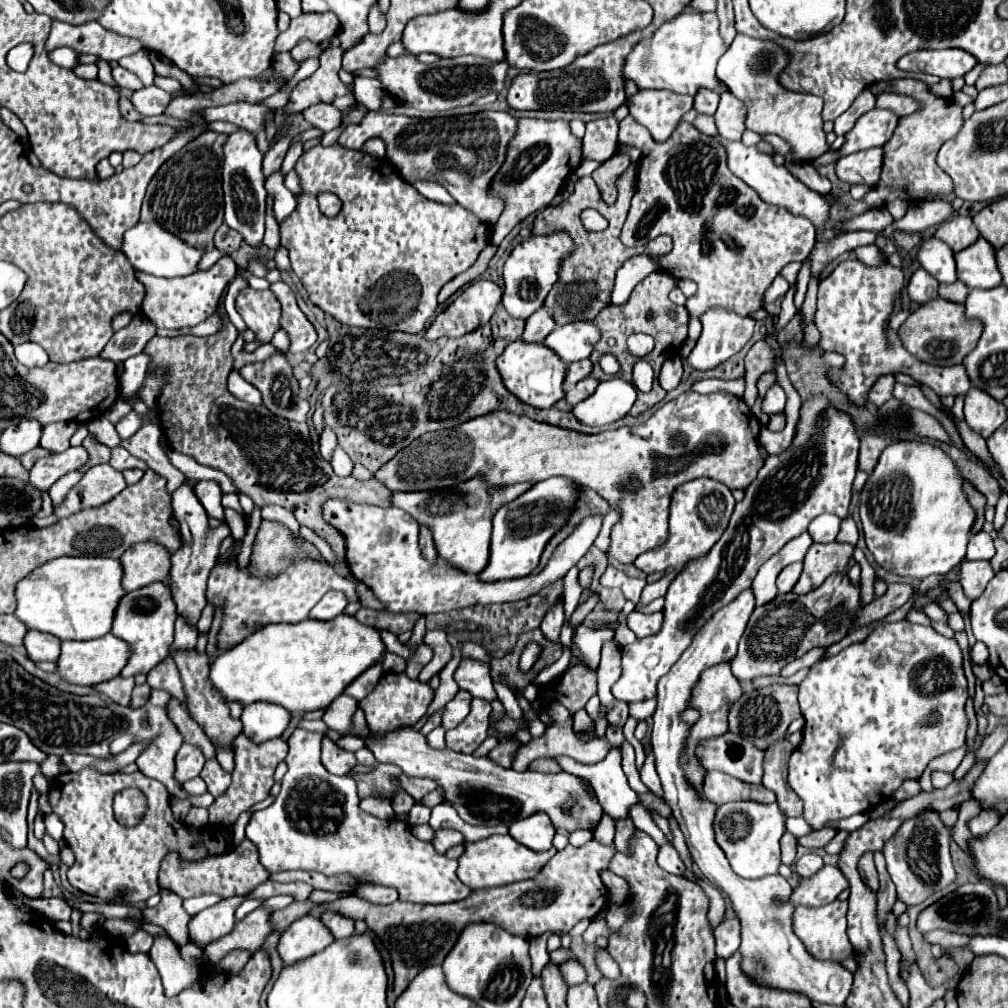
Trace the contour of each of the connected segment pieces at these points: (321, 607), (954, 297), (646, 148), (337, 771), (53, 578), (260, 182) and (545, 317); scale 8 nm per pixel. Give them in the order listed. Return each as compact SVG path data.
M329 591L323 595L323 599L313 607L313 611L309 613L309 617L321 619L321 621L329 621L333 617L337 617L339 613L343 613L345 605L347 605L347 597L341 591Z
M955 281L955 283L941 283L939 285L939 297L945 297L953 303L965 303L969 295L969 287L963 281Z
M613 115L591 121L587 123L583 137L583 157L595 161L609 159L619 141L617 129L619 139L627 139L631 141L627 145L641 149L637 193L631 201L621 241L627 247L639 247L655 239L659 233L667 233L673 237L673 249L669 255L663 255L659 263L645 253L627 259L617 271L611 303L627 303L625 299L629 299L637 283L653 271L664 270L675 279L693 279L697 283L699 289L695 297L687 299L689 313L697 313L697 317L705 307L729 307L739 315L759 311L765 305L763 293L769 289L777 273L791 261L807 259L815 243L811 221L803 215L785 211L785 207L765 203L747 183L741 183L741 179L729 171L721 143L685 121L665 143L653 143L647 129L631 115L627 115L621 125Z
M323 739L323 765L333 775L347 775L356 765L357 760L354 753L339 751L339 747L331 739Z
M59 557L59 559L53 559L41 567L37 567L37 571L29 573L25 579L21 579L21 583L17 583L15 615L21 621L25 621L25 625L29 629L35 629L35 631L43 631L43 633L51 633L51 629L61 629L61 633L65 631L65 635L55 635L61 641L83 641L103 637L105 633L111 631L115 609L117 609L121 597L125 595L121 579L123 579L123 567L121 567L119 559L107 559L107 557Z
M237 131L227 135L225 143L225 165L223 165L223 191L225 191L225 223L239 231L245 243L251 247L261 247L265 233L265 211L267 211L267 191L265 175L261 169L263 153L255 145L255 135L249 131Z
M541 307L527 319L523 339L525 341L543 341L553 329L555 329L555 321L553 321L551 313L547 311L547 307Z

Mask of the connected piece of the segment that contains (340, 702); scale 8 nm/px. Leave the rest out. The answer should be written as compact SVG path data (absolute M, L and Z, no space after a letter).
M349 695L337 697L323 713L323 721L329 729L339 731L341 735L349 735L353 731L353 713L355 713L355 699Z

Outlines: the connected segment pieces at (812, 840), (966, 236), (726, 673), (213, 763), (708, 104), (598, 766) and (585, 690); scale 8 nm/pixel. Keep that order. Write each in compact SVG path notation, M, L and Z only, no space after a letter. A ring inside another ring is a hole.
M821 829L821 831L807 833L803 837L797 837L797 843L807 849L819 849L819 847L825 847L835 835L837 835L835 829Z
M953 215L951 221L945 221L943 225L939 225L935 237L943 239L953 251L961 251L979 239L979 231L971 217Z
M723 663L721 667L705 671L691 697L691 707L701 711L701 725L697 721L697 733L701 731L705 737L723 735L727 731L727 709L735 699L739 699L741 693L741 685L733 677L729 665Z
M207 759L201 771L201 779L207 783L207 791L213 797L219 797L231 785L231 775L217 763L217 759Z
M699 91L695 95L695 111L705 113L705 115L715 115L719 103L719 93L717 91Z
M611 749L599 763L582 764L569 757L557 757L567 773L583 777L591 783L593 791L605 813L615 821L629 817L629 807L637 803L637 793L629 787L627 777L621 769L621 751Z
M577 663L569 667L559 679L551 681L549 685L543 685L539 691L539 697L531 701L531 709L537 713L537 717L549 727L553 725L553 719L549 717L549 707L553 703L561 703L569 709L569 715L573 717L579 709L585 707L585 703L597 693L597 675L583 663Z

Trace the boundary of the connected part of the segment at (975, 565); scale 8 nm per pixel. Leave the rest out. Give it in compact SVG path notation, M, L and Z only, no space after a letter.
M963 561L957 571L959 583L963 585L963 591L971 601L983 593L985 585L993 579L993 575L995 573L989 561Z

